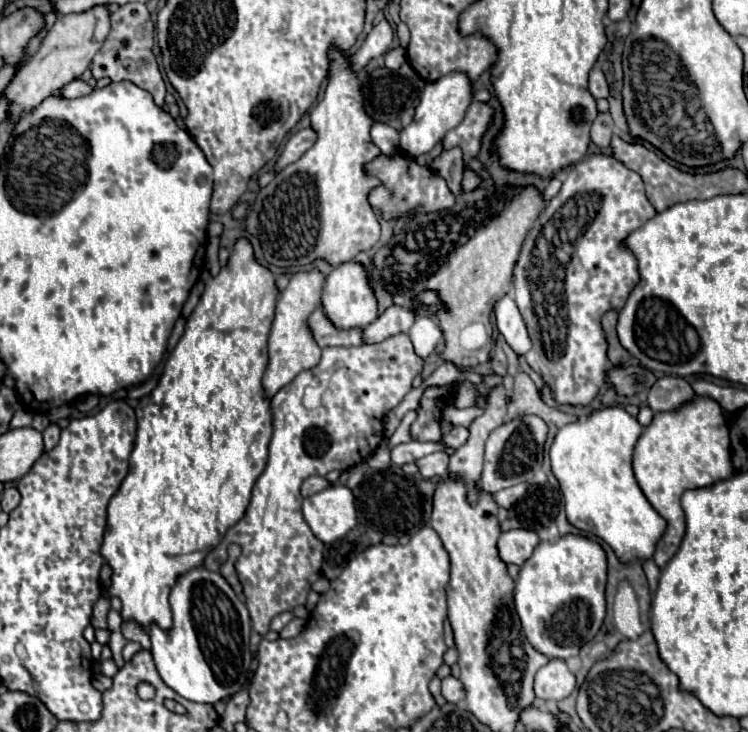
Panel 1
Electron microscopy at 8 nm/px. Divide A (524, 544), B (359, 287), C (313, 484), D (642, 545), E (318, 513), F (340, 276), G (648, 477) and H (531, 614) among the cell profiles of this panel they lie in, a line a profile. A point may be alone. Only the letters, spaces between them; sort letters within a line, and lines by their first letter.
A
B F
C
D
E
G
H

